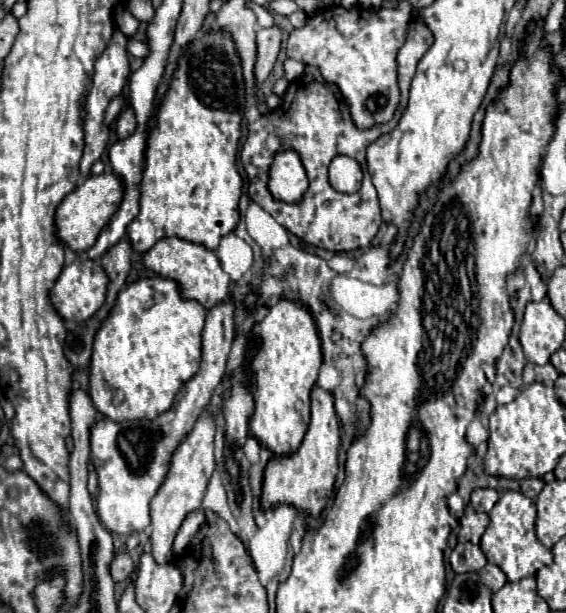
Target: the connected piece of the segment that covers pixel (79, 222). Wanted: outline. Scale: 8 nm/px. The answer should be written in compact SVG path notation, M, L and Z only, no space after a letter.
M104 172L100 176L88 176L82 184L78 184L58 206L56 210L56 232L58 238L68 244L74 252L88 250L94 240L98 238L98 232L110 222L114 212L120 208L120 202L124 198L124 184L118 174Z

